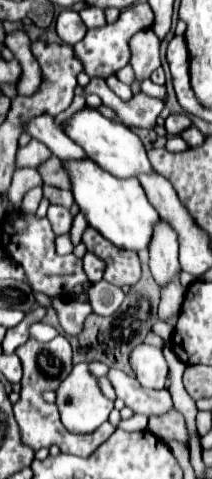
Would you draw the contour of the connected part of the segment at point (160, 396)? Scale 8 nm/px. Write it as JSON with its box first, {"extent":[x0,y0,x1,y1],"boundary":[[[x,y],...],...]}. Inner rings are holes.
{"extent":[109,368,173,416],"boundary":[[[111,368],[109,380],[117,392],[117,398],[121,398],[125,402],[125,406],[129,406],[137,414],[145,414],[145,416],[163,414],[173,406],[169,390],[143,388],[135,376],[129,376],[121,370]]]}

